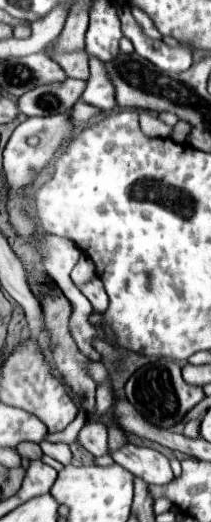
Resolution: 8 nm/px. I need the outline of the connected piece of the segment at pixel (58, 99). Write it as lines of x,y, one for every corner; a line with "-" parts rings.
65,79
63,83
39,85
19,97
19,109
27,117
45,117
67,113
85,91
85,81

